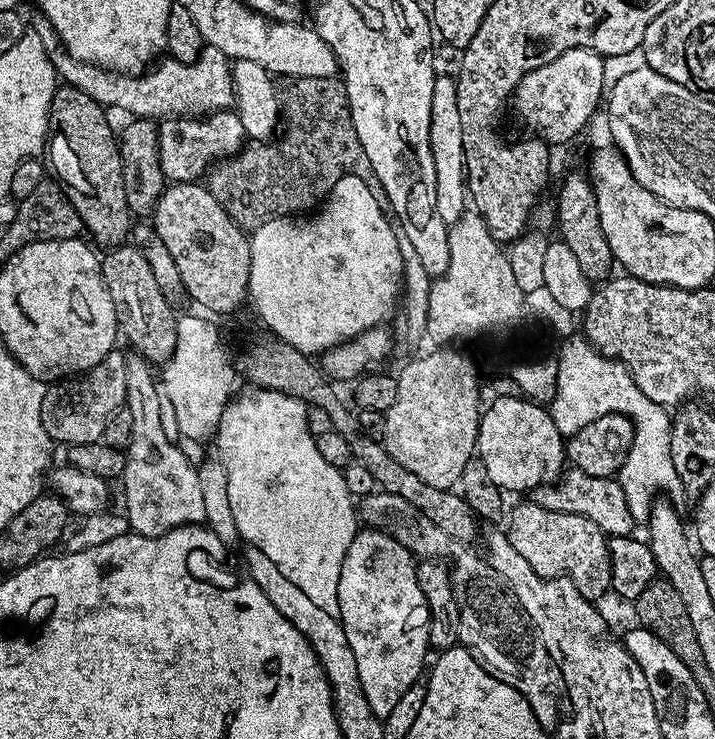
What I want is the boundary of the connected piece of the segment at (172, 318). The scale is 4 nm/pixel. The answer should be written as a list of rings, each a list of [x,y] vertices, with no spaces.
[[[121,246],[103,253],[102,267],[123,339],[125,336],[149,365],[163,366],[174,354],[178,316],[166,298],[162,298],[162,290],[158,290],[158,282],[150,271],[150,262],[146,262],[141,249]]]

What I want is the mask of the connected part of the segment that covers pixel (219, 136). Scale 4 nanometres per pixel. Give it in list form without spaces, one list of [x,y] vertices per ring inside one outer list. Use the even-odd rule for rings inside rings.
[[[232,110],[209,112],[203,118],[168,118],[159,125],[158,131],[164,179],[178,184],[199,181],[213,162],[236,155],[246,143],[242,122]]]

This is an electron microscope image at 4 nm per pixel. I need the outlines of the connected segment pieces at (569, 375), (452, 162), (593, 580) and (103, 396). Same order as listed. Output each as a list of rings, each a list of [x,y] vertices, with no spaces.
[[[573,335],[560,346],[560,356],[556,360],[557,392],[550,403],[554,426],[558,426],[560,435],[567,438],[582,430],[582,426],[594,422],[594,418],[606,414],[622,414],[632,420],[636,437],[626,462],[619,470],[618,479],[632,517],[637,522],[647,521],[652,505],[661,494],[676,498],[682,492],[678,470],[674,470],[674,458],[670,458],[672,416],[669,409],[658,402],[650,402],[650,398],[638,390],[627,368],[619,360],[597,352],[583,335]]]
[[[437,75],[434,94],[430,102],[430,150],[434,154],[434,190],[438,190],[438,214],[450,226],[465,219],[464,207],[470,204],[468,186],[464,175],[466,154],[462,150],[462,118],[458,118],[458,94],[451,75]]]
[[[531,502],[511,509],[506,521],[510,546],[530,562],[531,568],[546,580],[565,576],[579,592],[593,602],[612,587],[612,563],[608,549],[609,537],[590,518],[578,514],[562,514],[546,510]]]
[[[113,350],[98,362],[90,370],[81,372],[71,378],[65,378],[49,383],[44,390],[42,398],[42,426],[46,434],[57,445],[71,446],[73,444],[94,444],[102,441],[102,430],[106,430],[106,425],[114,414],[118,414],[120,408],[125,407],[126,394],[126,362],[127,355],[120,350]]]

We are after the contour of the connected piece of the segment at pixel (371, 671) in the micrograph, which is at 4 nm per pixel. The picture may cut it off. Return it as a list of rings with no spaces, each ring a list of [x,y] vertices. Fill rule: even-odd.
[[[357,531],[356,537],[348,541],[346,558],[342,562],[342,574],[338,578],[338,606],[338,619],[344,628],[346,642],[350,642],[350,650],[354,650],[354,662],[358,662],[362,694],[366,694],[366,702],[370,702],[370,710],[374,710],[376,716],[386,717],[390,710],[394,710],[402,694],[406,694],[409,686],[421,679],[425,671],[424,659],[430,653],[428,630],[433,614],[428,607],[426,594],[422,594],[418,560],[413,549],[402,546],[386,532]]]

